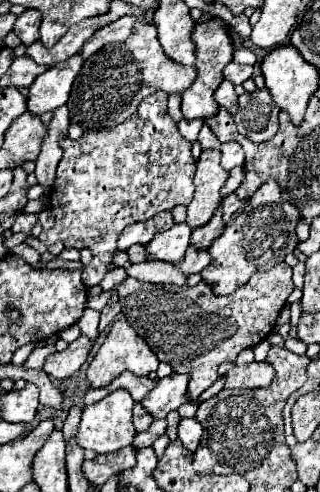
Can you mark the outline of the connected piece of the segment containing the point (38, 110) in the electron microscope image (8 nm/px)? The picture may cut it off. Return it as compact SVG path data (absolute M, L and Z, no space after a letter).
M75 54L67 62L61 62L55 68L49 68L45 74L35 78L35 82L29 86L29 112L35 116L43 116L45 112L53 112L55 108L63 106L69 98L71 84L75 76L79 74L83 64L83 58Z

